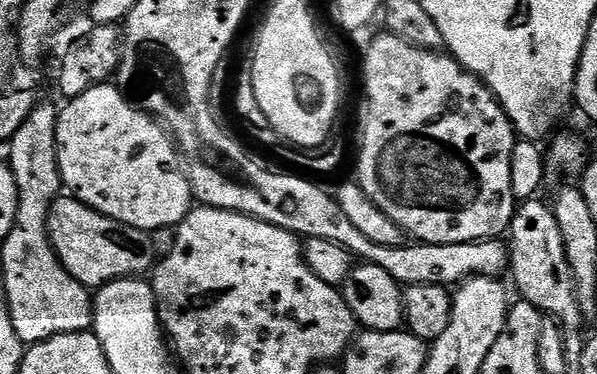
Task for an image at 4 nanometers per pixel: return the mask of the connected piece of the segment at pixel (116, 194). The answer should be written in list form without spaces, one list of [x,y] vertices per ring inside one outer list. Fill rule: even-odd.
[[[105,81],[67,100],[56,117],[56,148],[63,186],[87,207],[126,225],[155,233],[179,227],[194,206],[192,182],[169,132],[149,112],[141,109],[119,86]]]

